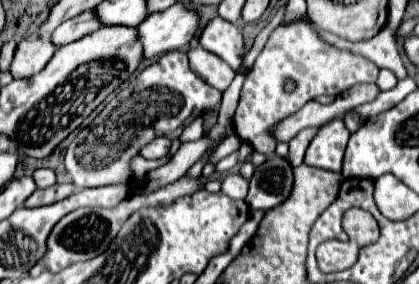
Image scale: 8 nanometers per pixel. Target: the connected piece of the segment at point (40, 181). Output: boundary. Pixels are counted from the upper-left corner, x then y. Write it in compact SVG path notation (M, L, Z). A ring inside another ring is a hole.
M45 167L35 169L33 171L33 179L35 179L35 183L37 183L39 189L51 187L51 185L55 185L55 171L53 169L45 169Z

